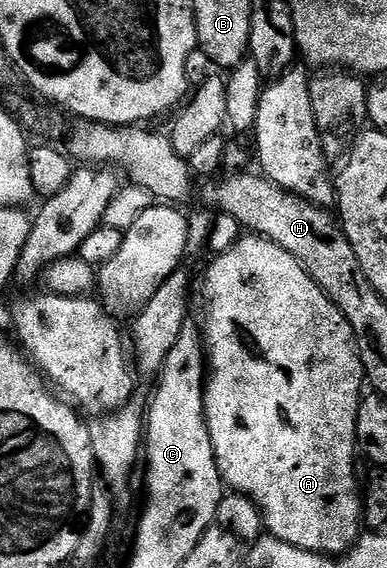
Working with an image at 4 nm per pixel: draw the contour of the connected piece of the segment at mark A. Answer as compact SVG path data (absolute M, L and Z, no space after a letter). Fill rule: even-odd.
M248 233L240 237L234 246L211 260L211 267L203 278L201 337L205 343L205 362L209 367L205 374L203 415L207 417L219 477L234 493L244 494L258 506L259 513L263 515L266 533L270 537L279 538L282 542L289 542L303 550L346 551L361 537L361 494L357 489L357 478L355 482L355 429L361 395L365 390L363 365L349 324L343 319L342 312L323 294L323 289L307 275L303 265L293 260L293 256L285 252L285 248L273 244L273 240L262 238L260 234Z

